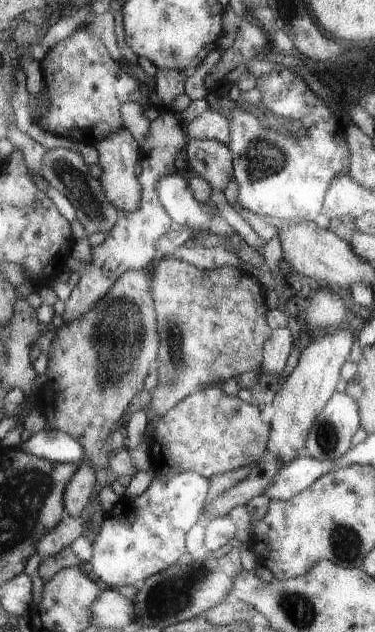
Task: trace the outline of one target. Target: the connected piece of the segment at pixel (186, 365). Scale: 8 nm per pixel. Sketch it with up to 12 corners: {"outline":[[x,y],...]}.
{"outline":[[169,255],[148,271],[157,420],[258,369],[265,288]]}

